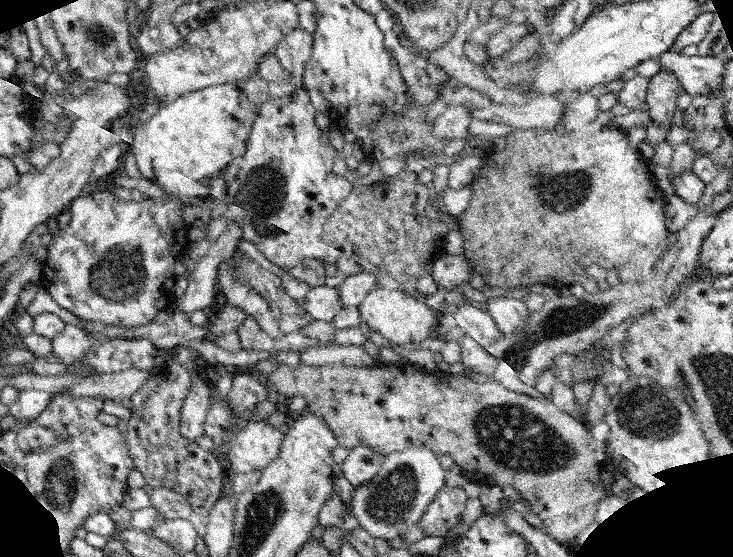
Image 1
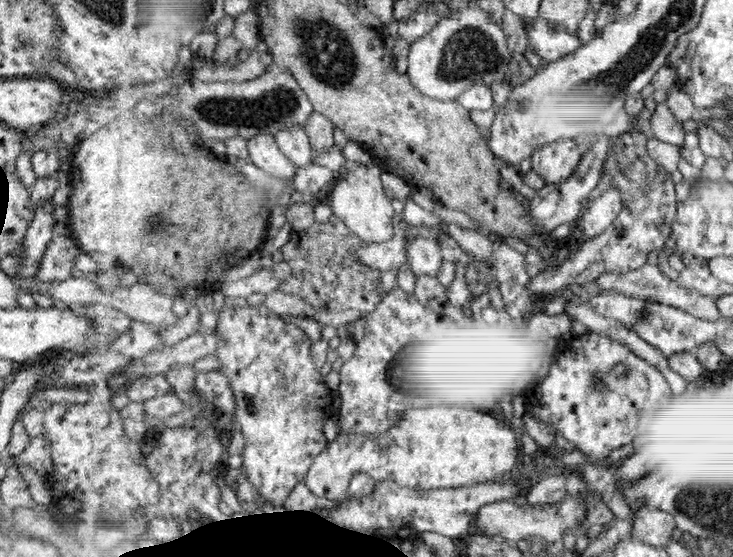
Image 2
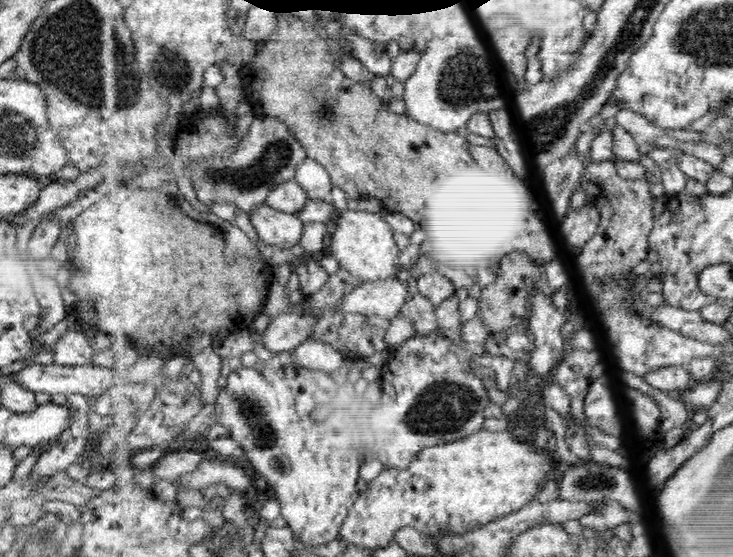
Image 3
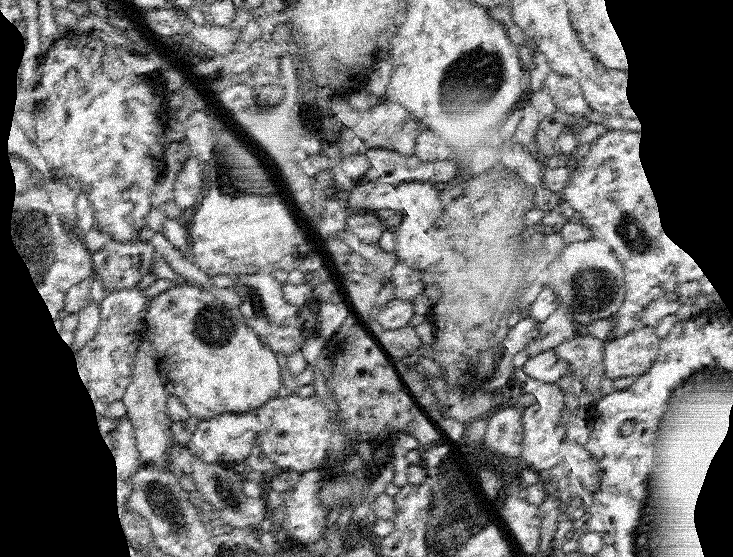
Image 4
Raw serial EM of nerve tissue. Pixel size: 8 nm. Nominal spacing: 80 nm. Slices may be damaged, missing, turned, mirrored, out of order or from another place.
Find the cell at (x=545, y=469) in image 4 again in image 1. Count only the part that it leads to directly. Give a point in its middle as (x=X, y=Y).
(x=257, y=444)

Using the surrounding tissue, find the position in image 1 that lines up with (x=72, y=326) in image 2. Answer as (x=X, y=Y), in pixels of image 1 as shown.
(x=592, y=64)

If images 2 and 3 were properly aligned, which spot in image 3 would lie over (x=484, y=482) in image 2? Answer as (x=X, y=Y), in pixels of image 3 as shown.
(x=531, y=509)

